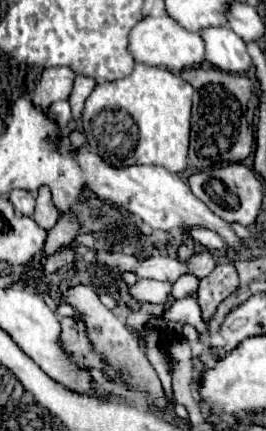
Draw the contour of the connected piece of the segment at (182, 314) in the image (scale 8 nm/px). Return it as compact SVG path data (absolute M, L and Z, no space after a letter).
M187 294L185 298L181 300L175 300L171 304L171 308L163 314L165 320L183 320L185 324L191 324L197 334L199 334L199 342L203 344L203 348L207 350L207 356L211 360L217 360L221 356L219 348L211 344L211 338L205 330L205 324L203 324L203 312L201 312L201 306L197 302L197 294Z

